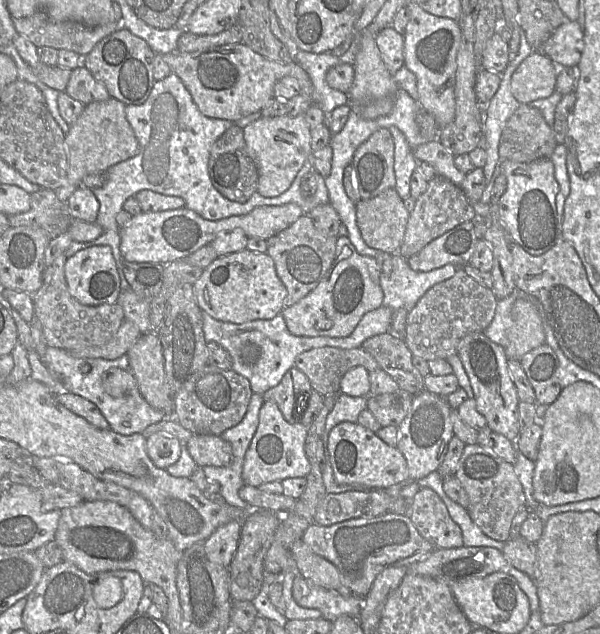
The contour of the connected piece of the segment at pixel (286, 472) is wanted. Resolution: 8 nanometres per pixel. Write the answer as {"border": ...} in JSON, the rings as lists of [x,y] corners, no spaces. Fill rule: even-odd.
{"border":[[[265,401],[259,411],[257,430],[248,447],[243,463],[244,483],[254,487],[287,478],[306,477],[310,462],[305,453],[305,441],[308,429],[300,423],[287,422],[276,403]]]}

